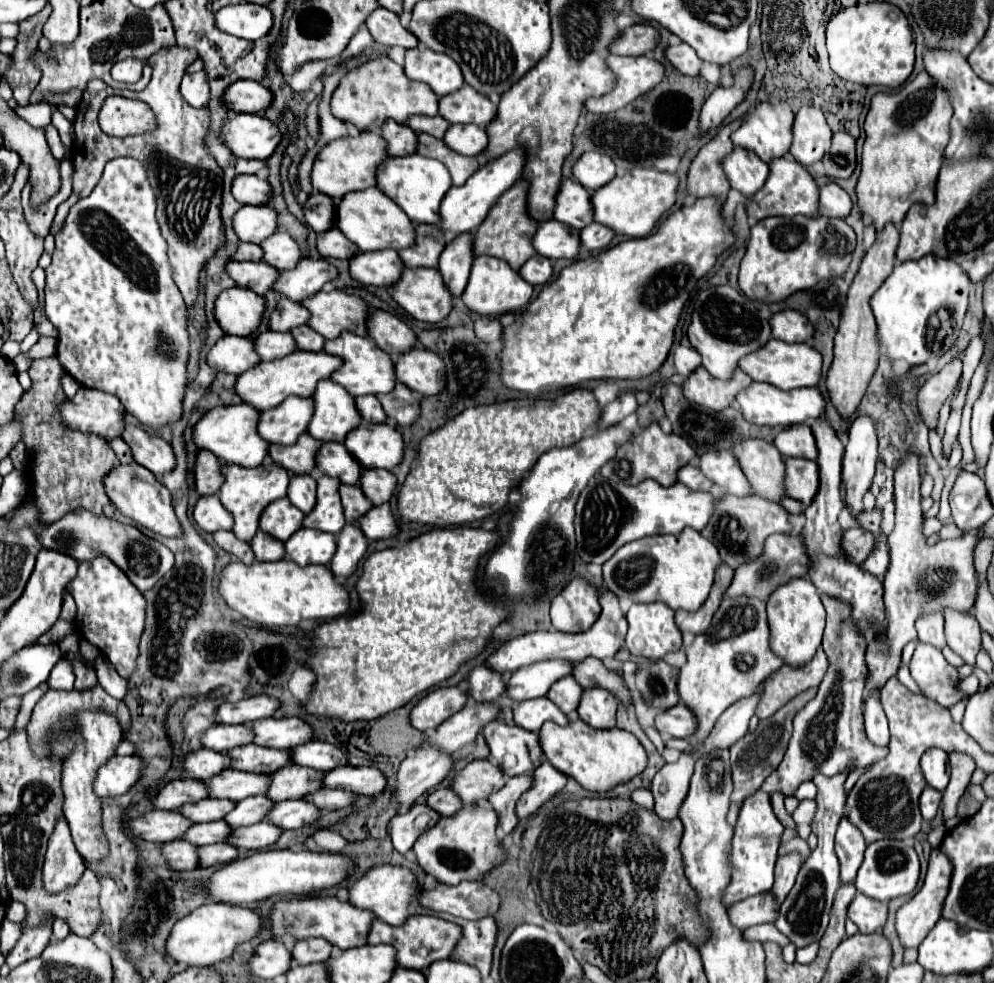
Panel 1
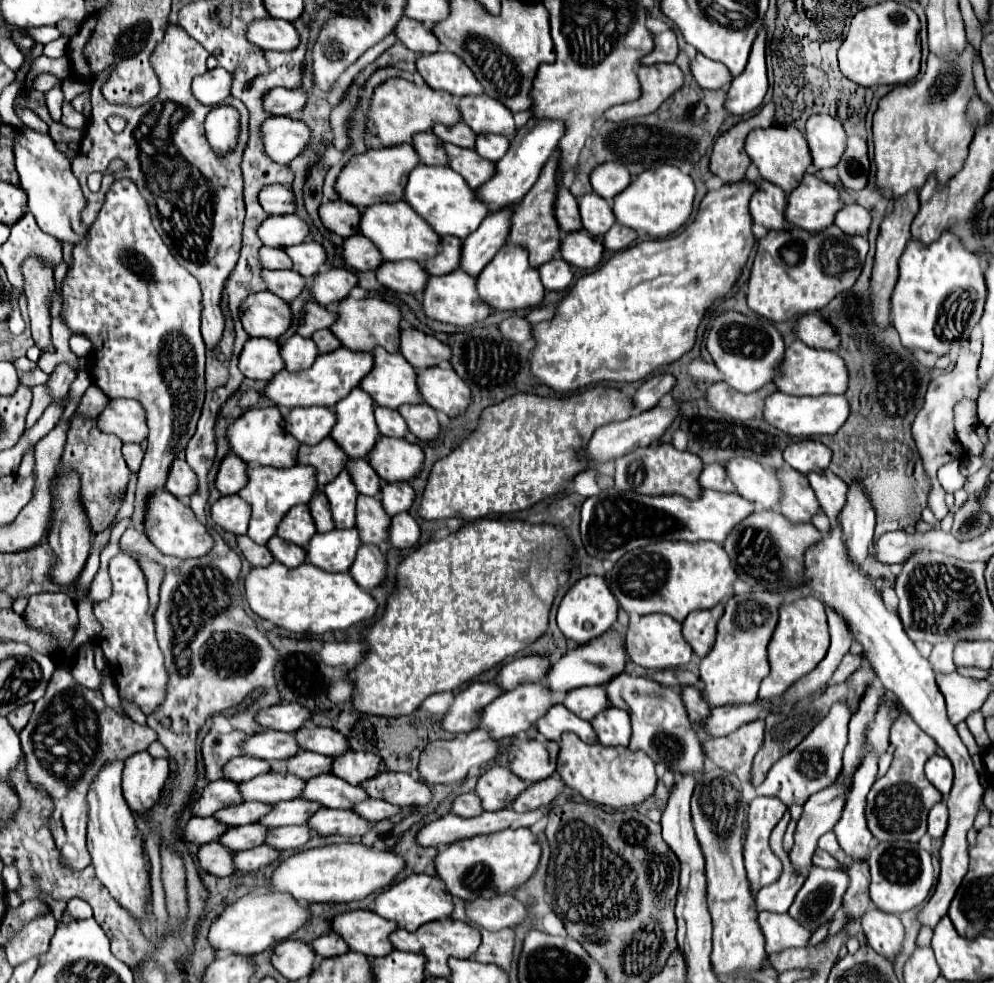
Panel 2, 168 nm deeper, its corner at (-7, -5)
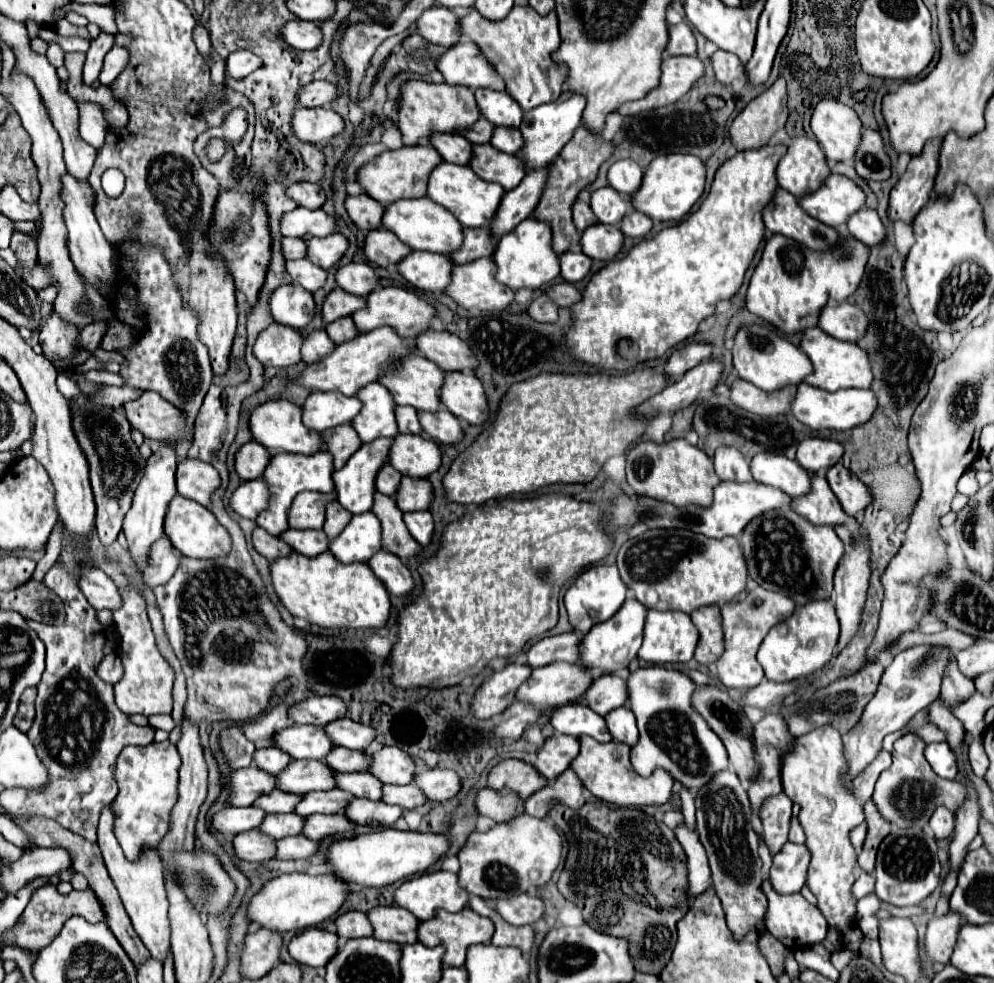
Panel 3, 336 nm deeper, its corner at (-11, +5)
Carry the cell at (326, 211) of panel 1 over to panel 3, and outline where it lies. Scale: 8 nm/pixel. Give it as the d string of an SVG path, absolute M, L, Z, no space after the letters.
M359 195L359 197L347 197L345 209L353 223L363 229L363 231L373 231L381 227L381 217L385 213L385 207L377 203L369 195Z

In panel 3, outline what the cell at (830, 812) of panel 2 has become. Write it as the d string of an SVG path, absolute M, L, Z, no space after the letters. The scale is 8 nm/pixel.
M913 645L901 653L897 653L891 661L891 665L883 671L879 689L875 697L869 701L869 705L863 711L863 717L855 729L843 735L845 745L845 757L849 761L849 775L847 775L847 787L851 789L851 781L855 775L869 765L877 753L883 747L885 735L899 731L907 725L907 721L921 709L929 705L929 701L939 697L941 677L945 677L945 665L949 665L949 647L943 645Z

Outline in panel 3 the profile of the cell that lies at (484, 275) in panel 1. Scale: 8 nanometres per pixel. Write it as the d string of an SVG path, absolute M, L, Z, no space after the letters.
M535 217L523 219L513 231L499 239L493 261L497 263L497 281L509 285L513 291L521 287L539 289L541 285L559 277L559 257L551 245L551 227Z

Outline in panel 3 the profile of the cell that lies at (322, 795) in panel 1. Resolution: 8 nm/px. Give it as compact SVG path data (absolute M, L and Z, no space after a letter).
M415 783L409 785L385 785L383 801L389 805L399 805L403 809L417 809L427 803L427 797L417 789Z

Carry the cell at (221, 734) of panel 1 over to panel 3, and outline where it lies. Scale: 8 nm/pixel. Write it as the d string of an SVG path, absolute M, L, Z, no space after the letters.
M293 725L275 735L275 745L293 759L325 759L329 749L337 747L329 741L323 727Z

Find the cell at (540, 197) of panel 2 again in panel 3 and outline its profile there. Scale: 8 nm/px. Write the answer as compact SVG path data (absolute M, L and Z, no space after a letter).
M581 125L575 131L573 139L563 147L563 151L559 153L559 157L551 165L551 169L549 169L549 181L545 185L545 191L541 195L539 205L533 211L533 217L551 223L551 227L553 227L553 249L555 249L557 255L569 251L571 247L573 247L573 251L581 249L581 233L573 225L571 207L573 207L573 201L577 199L579 191L583 191L587 185L591 185L597 179L599 167L611 155L613 155L613 141L605 141L605 139L601 139L601 135L591 133L589 129L585 129Z

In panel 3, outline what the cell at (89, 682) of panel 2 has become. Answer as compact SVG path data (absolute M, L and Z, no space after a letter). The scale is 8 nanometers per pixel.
M109 653L105 655L105 659L99 663L97 667L97 673L103 681L107 683L117 683L121 677L123 677L123 665L121 665L121 659L117 657L117 653Z

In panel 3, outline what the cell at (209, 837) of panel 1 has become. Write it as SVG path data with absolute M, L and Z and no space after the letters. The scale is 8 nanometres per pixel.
M287 813L287 815L267 815L265 821L261 823L259 831L281 839L281 837L291 837L291 835L299 835L301 833L301 825L303 825L303 817L297 813Z

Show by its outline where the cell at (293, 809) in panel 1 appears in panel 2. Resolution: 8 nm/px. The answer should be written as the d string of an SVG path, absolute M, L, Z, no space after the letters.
M321 807L307 819L307 827L319 835L363 835L371 823L347 809L325 809Z

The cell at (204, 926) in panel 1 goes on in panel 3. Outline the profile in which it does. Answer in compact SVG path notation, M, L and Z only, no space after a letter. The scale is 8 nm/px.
M289 873L279 875L263 885L263 889L249 903L249 919L273 931L301 931L307 927L315 927L321 921L335 915L341 905L347 901L349 887L339 877L325 875L307 875L307 873Z

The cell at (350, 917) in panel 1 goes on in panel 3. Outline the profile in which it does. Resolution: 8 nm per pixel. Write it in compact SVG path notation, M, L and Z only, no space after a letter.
M397 905L375 907L367 915L369 915L369 921L375 929L375 933L373 933L375 939L393 941L399 945L417 941L419 919L413 917L413 913L409 913L407 909L397 907Z

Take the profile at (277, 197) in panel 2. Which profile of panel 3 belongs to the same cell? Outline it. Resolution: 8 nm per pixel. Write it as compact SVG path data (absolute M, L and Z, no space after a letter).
M295 183L289 187L289 195L307 209L321 209L325 203L325 193L321 185L315 183Z

